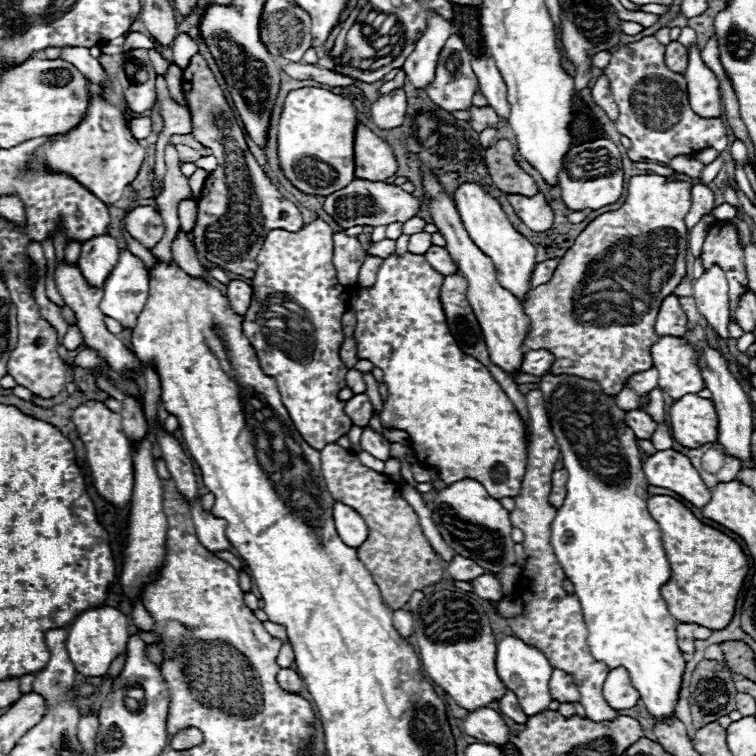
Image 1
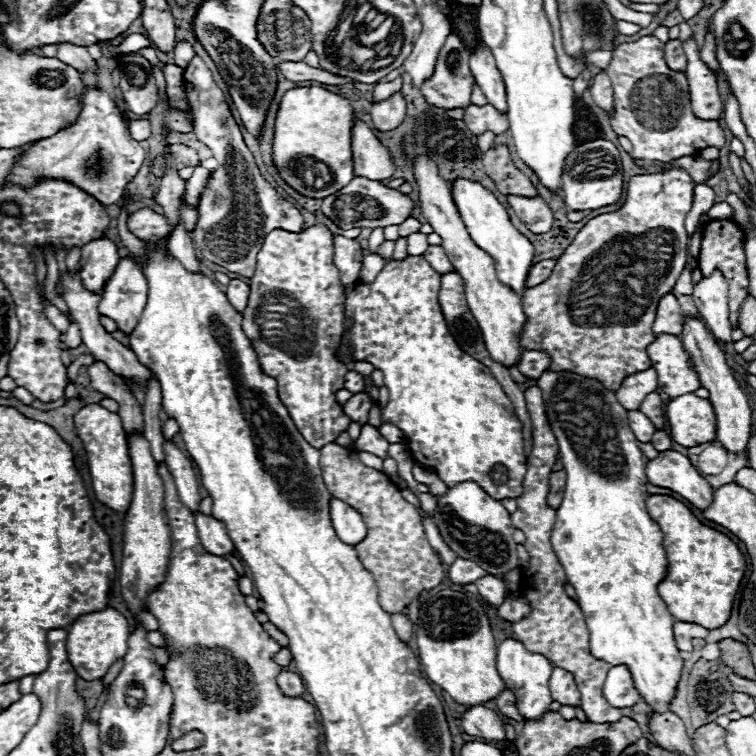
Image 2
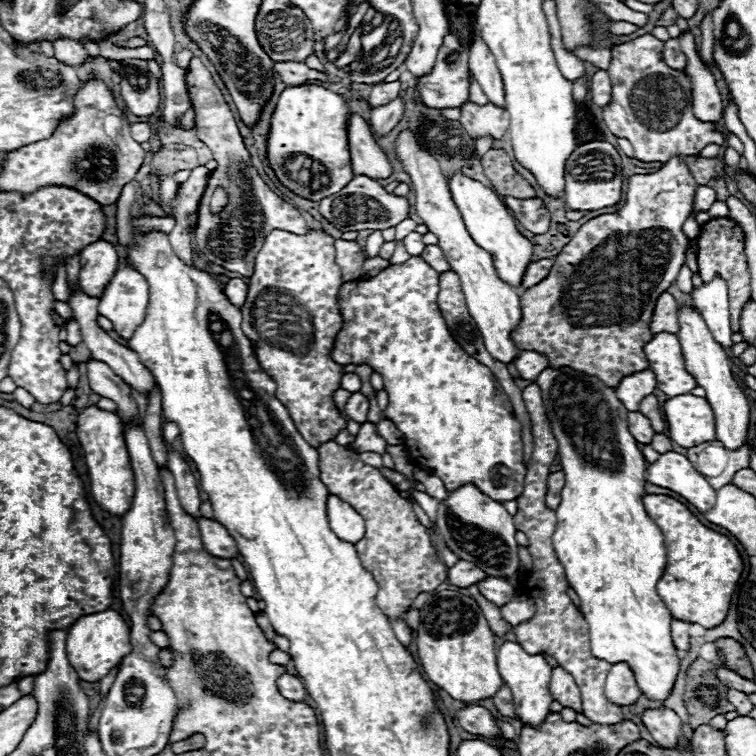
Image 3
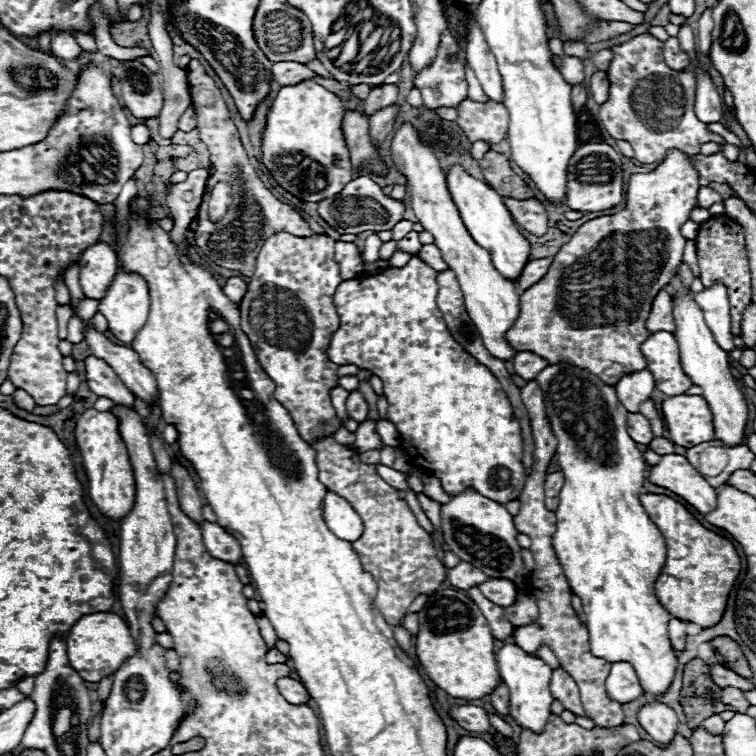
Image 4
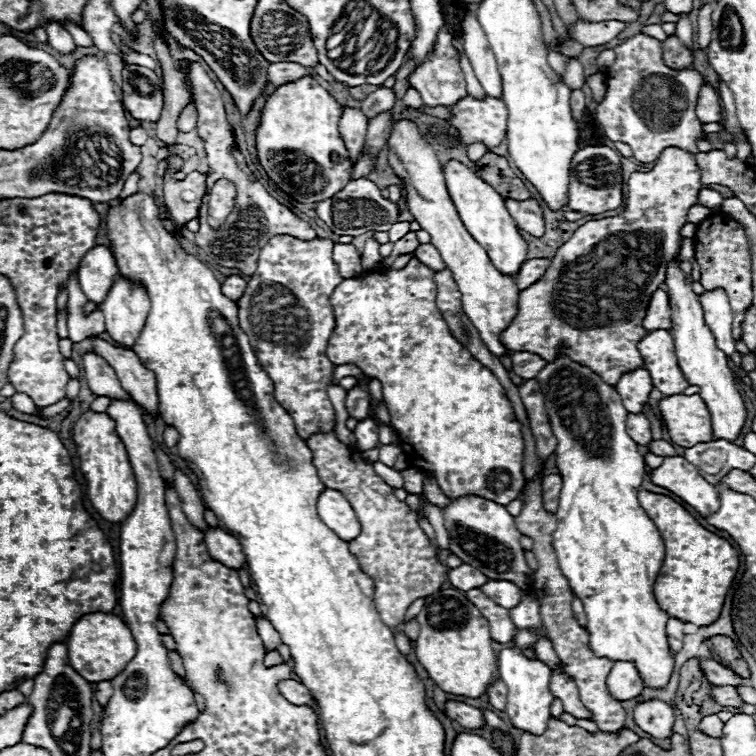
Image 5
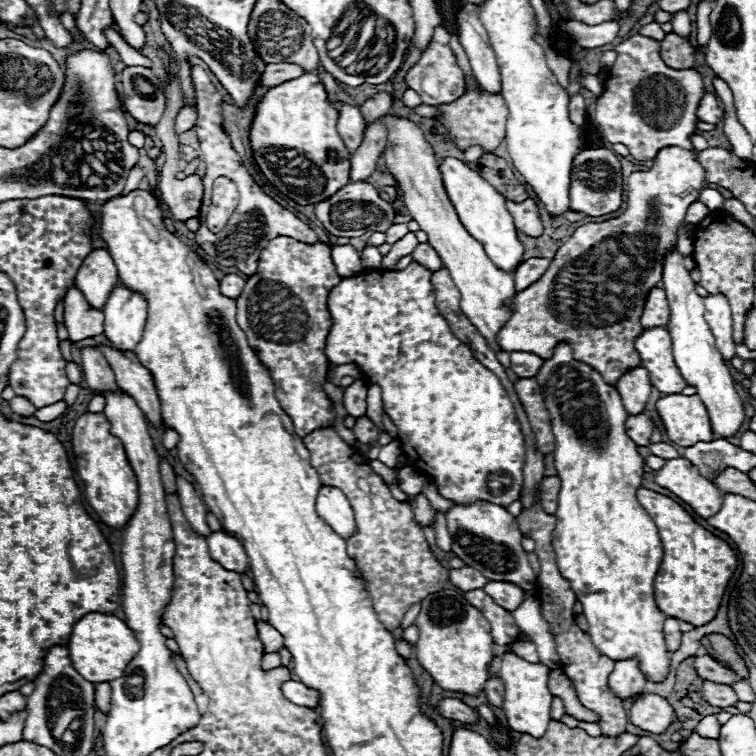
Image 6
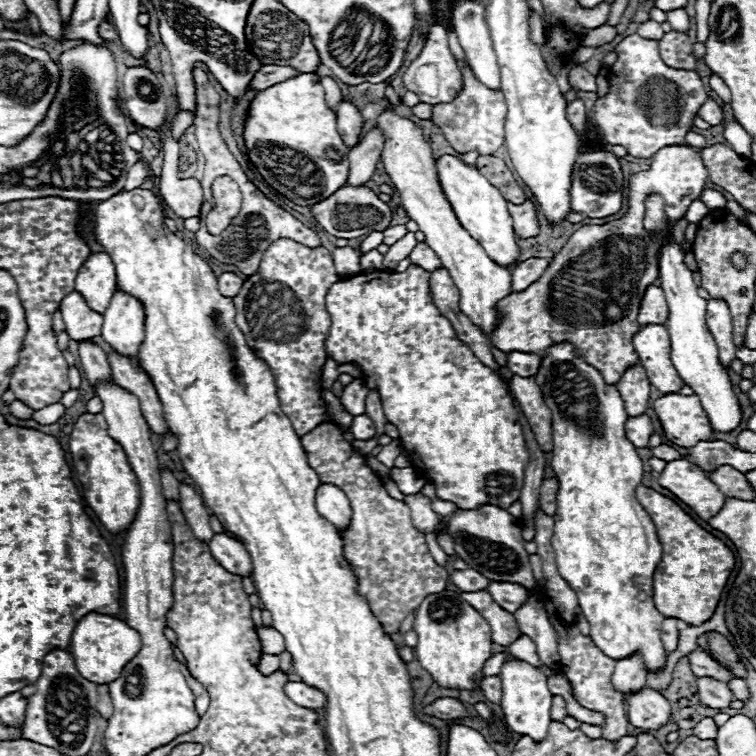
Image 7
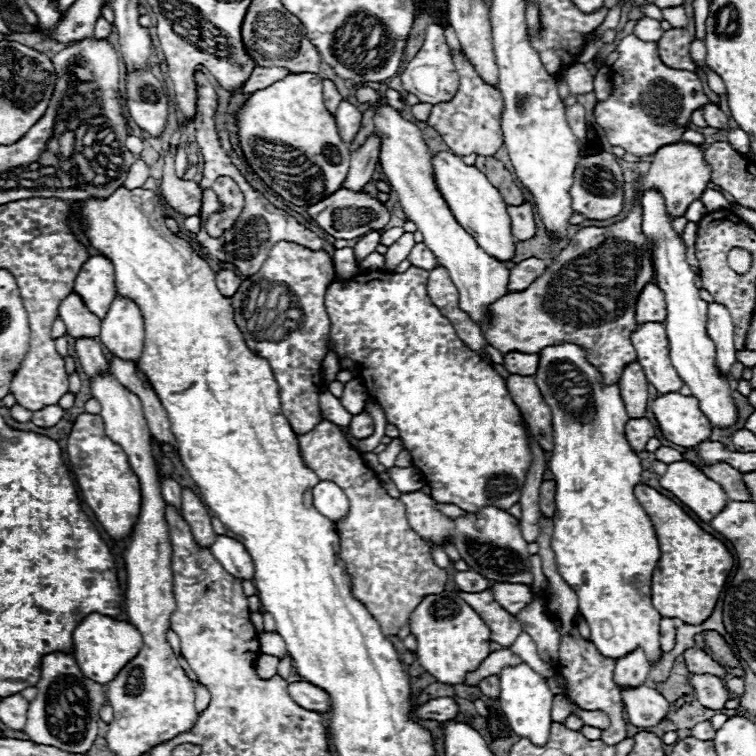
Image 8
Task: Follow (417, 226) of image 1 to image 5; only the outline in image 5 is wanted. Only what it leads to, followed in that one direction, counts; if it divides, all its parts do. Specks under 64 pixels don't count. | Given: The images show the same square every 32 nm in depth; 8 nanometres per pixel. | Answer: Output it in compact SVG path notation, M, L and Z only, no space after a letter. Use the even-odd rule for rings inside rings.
M396 222L390 230L388 230L388 242L398 242L400 238L404 238L410 232L410 222Z

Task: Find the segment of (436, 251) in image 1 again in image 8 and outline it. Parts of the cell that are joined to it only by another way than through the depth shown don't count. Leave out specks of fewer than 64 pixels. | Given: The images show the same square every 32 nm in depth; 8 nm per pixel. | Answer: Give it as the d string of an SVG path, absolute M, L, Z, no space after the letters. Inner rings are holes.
M420 242L420 244L414 244L414 248L410 250L408 254L408 262L412 266L418 266L418 268L424 268L424 270L432 270L438 266L438 260L436 256Z

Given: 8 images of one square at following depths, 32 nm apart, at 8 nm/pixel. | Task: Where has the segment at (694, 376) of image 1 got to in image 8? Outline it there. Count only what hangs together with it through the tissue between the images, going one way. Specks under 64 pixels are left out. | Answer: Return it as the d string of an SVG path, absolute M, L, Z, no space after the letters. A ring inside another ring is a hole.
M662 322L640 324L632 336L632 346L636 348L636 358L644 368L646 380L660 392L678 392L682 380L670 362L670 344L666 336L666 326Z

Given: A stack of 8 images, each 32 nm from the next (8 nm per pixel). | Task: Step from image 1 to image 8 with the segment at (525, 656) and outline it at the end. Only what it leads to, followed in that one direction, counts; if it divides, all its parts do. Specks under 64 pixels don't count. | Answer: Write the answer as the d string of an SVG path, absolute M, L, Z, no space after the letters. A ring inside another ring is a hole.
M520 664L514 668L504 668L500 672L500 708L510 724L510 728L520 736L532 740L536 746L544 746L550 738L552 726L552 700L554 694L548 688L548 682L536 674L528 664Z

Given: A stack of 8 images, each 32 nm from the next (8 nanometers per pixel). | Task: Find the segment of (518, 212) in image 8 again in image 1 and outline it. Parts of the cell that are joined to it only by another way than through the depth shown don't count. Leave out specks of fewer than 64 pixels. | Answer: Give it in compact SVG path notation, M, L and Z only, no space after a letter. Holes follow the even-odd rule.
M508 194L508 202L518 214L518 218L532 230L532 232L546 232L554 222L554 212L550 204L544 200L544 194L536 194L532 198L520 194Z

